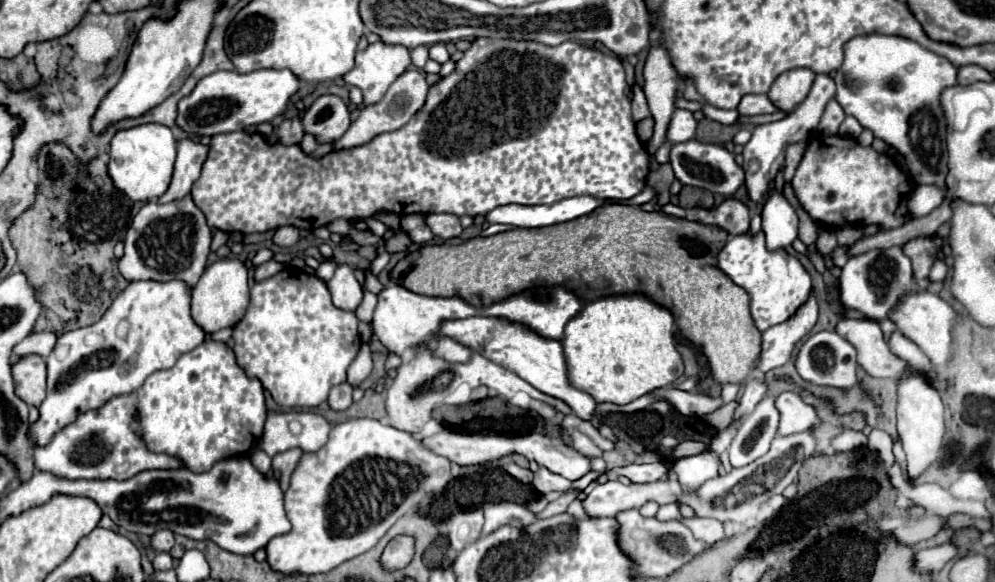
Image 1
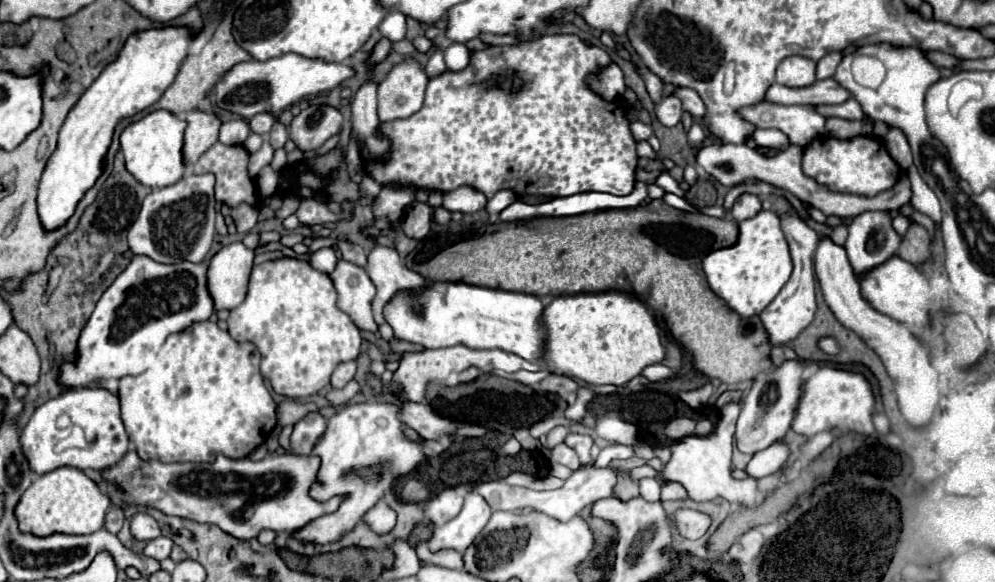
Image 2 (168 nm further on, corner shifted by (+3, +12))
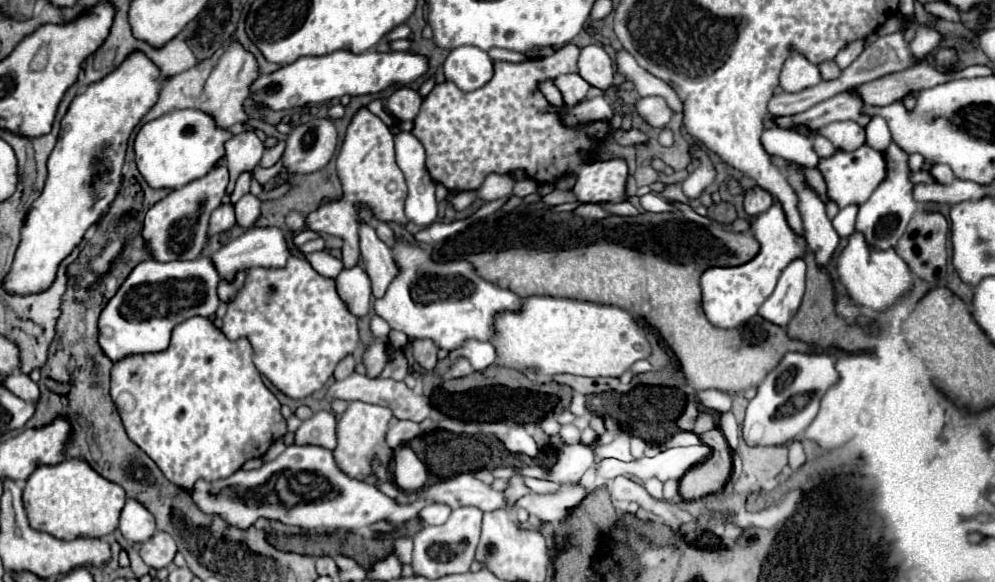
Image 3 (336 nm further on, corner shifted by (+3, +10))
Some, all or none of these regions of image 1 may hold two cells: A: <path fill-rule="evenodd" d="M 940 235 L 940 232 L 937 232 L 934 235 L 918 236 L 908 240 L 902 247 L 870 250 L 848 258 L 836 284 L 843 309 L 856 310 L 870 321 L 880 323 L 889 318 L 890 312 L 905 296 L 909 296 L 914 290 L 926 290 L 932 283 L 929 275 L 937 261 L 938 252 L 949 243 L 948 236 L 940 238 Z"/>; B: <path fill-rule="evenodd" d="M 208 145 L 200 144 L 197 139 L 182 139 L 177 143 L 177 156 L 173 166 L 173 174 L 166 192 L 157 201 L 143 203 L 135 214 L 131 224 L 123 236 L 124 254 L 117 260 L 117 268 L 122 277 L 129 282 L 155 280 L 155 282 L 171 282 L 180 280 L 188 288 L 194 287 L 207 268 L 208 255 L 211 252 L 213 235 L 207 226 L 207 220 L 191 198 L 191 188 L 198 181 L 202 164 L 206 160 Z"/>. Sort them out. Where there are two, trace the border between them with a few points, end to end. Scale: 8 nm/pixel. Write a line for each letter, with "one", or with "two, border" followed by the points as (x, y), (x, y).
A: two, border (902, 247), (902, 252), (910, 261), (914, 289)
B: two, border (190, 195), (165, 203), (156, 202)

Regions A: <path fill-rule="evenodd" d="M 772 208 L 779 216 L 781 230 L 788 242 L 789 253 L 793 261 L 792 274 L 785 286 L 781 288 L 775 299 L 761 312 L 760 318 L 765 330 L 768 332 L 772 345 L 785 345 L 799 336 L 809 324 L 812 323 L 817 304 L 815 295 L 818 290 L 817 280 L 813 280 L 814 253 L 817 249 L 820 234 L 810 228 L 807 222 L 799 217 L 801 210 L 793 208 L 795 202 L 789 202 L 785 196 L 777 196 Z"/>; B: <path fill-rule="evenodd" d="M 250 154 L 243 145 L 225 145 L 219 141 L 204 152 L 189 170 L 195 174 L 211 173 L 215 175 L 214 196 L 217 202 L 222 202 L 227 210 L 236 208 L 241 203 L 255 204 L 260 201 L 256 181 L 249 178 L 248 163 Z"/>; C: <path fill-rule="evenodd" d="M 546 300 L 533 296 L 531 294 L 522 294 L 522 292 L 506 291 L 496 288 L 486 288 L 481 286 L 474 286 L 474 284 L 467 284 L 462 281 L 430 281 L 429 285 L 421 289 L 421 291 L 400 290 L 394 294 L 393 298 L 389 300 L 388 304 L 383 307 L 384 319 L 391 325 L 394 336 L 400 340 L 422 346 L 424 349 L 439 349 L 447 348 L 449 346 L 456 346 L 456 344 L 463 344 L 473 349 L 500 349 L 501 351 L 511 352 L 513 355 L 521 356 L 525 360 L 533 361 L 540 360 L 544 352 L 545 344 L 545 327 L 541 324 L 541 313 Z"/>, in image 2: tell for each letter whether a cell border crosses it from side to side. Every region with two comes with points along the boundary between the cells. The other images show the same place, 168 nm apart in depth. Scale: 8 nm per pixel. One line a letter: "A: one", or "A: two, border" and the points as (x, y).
A: one
B: one
C: one

